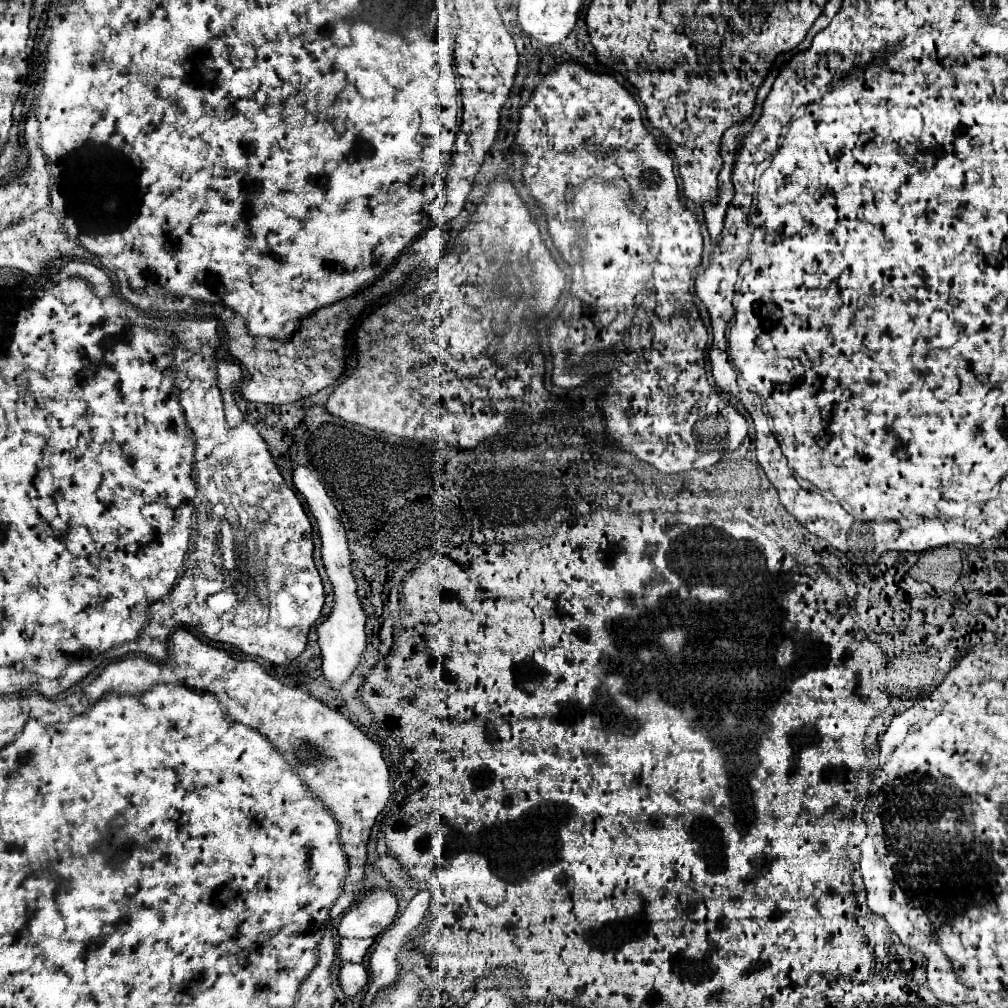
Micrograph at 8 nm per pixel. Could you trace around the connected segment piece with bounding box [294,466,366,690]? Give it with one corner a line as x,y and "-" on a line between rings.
298,466
294,470
294,486
304,496
312,516
316,518
318,534
322,540
322,560
326,566
326,574
334,586
334,608
326,616
326,620
316,626
316,632
318,632
318,644
322,650
324,678
328,680
328,684
334,690
340,690
342,684
354,672
354,668
360,664
360,658
366,650
366,632
364,632
366,614
364,614
360,598
356,594
356,580
352,576
352,566
350,566
352,560
350,560
350,552
348,552
346,530
344,530
344,524
340,522
340,514
338,514
336,506
332,504
330,496
326,494
324,486
320,484
320,480
304,466

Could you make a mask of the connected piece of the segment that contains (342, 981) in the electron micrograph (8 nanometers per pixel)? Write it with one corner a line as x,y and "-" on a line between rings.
342,964
338,972
338,984
344,992
344,996
358,994
368,982
366,968
362,964

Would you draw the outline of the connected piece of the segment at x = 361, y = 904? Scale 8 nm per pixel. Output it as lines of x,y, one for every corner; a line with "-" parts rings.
372,888
342,916
338,924
338,934
352,938
374,938
388,928
394,916
394,892
386,888

